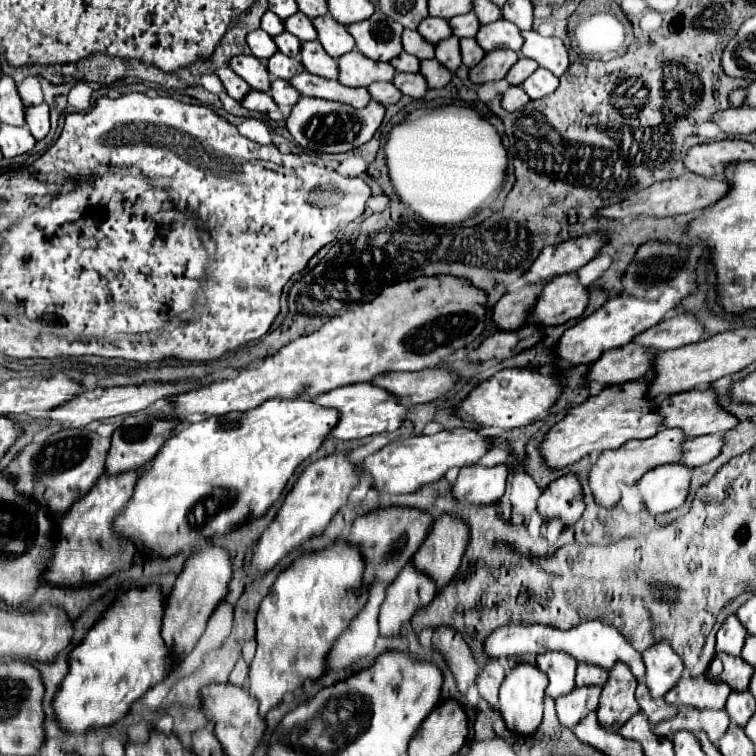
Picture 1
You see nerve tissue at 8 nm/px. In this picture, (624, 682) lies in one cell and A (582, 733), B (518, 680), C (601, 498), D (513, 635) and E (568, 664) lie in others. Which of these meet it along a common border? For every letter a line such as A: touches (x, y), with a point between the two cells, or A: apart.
A: touches (597, 721)
B: apart
C: apart
D: touches (628, 668)
E: apart

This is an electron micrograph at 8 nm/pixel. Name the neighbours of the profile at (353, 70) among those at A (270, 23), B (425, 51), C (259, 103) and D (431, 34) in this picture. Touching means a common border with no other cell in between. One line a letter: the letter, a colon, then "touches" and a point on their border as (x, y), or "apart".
A: apart
B: apart
C: apart
D: apart

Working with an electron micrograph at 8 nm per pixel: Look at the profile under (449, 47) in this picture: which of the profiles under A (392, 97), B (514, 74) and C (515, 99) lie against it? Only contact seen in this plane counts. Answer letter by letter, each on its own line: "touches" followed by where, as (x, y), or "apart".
A: apart
B: apart
C: apart

